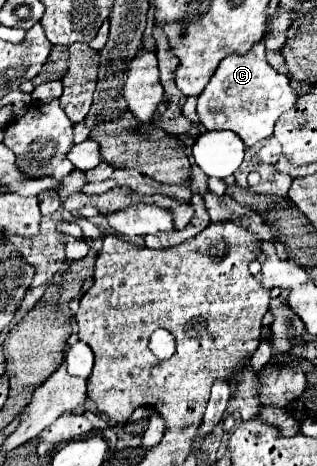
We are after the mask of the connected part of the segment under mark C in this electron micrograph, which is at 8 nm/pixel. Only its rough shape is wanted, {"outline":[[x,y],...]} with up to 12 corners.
{"outline":[[262,39],[220,63],[198,97],[204,129],[268,139],[300,95]]}

